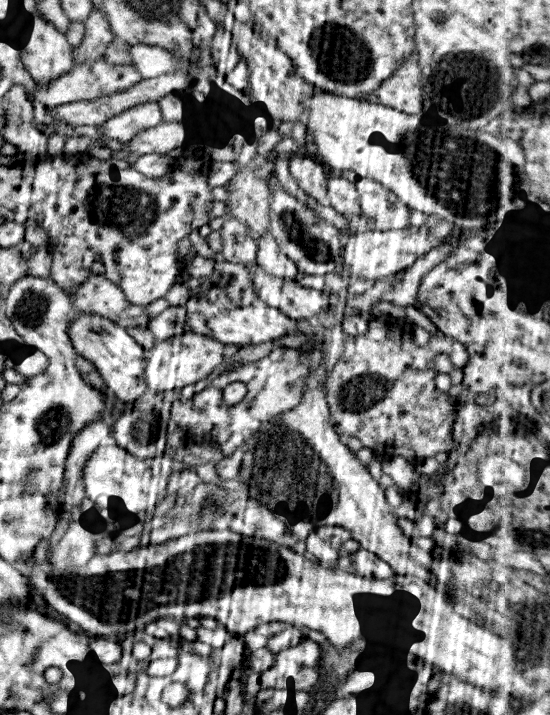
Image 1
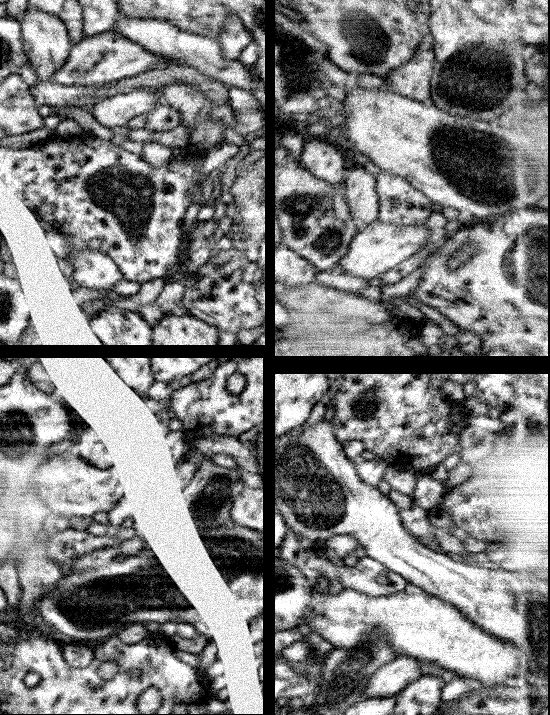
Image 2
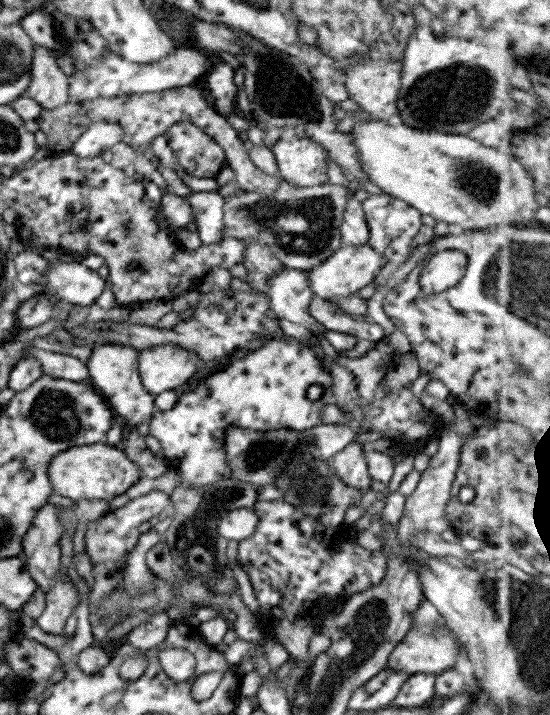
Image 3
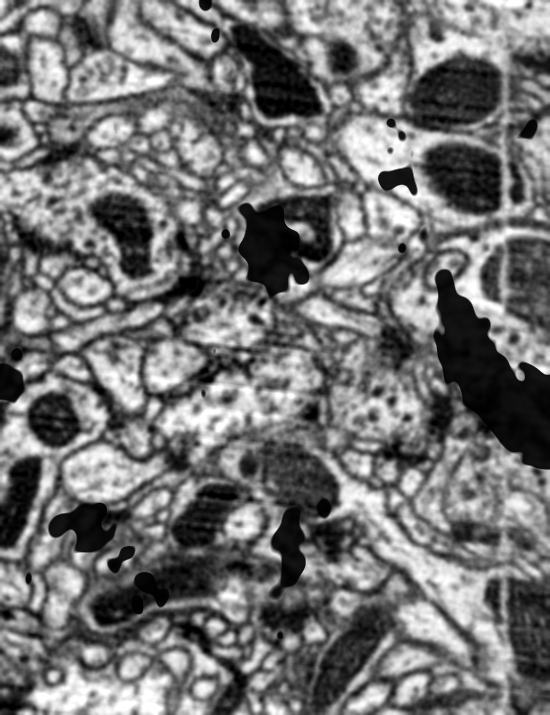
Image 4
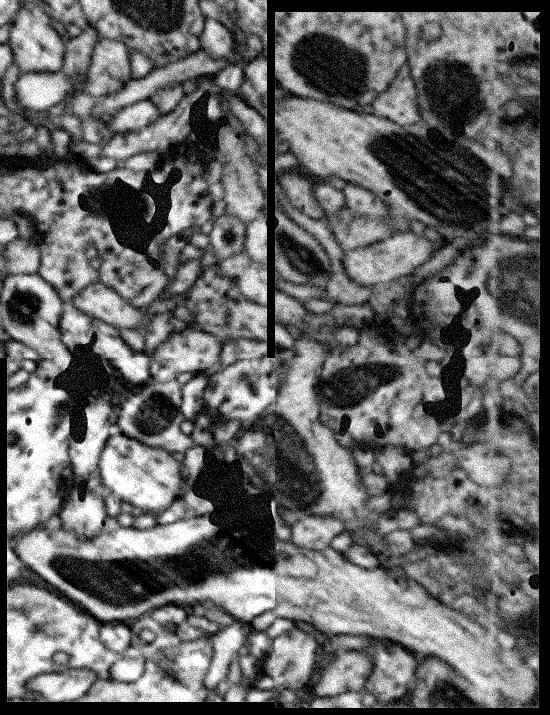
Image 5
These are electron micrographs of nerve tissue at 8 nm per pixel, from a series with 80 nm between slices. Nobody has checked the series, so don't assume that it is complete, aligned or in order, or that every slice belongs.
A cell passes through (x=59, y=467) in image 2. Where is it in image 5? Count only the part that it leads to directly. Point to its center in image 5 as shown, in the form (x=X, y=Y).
(x=148, y=477)

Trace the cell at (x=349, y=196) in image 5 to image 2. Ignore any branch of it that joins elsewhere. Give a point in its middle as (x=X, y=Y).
(x=397, y=202)

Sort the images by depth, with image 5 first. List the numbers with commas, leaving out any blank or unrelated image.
5, 1, 2, 4, 3

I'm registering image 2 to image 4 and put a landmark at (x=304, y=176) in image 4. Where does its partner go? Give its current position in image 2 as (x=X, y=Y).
(x=321, y=164)

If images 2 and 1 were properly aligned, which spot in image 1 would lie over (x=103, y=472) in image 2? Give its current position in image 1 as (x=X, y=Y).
(x=140, y=461)

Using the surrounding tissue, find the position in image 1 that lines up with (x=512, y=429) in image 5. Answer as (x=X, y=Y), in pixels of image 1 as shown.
(x=524, y=437)

